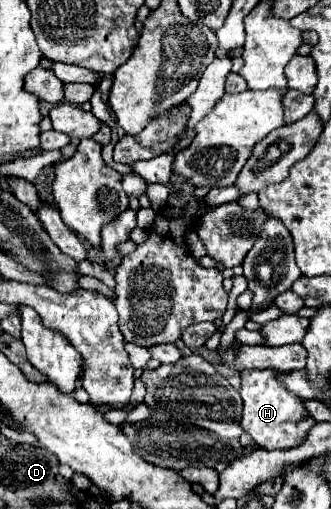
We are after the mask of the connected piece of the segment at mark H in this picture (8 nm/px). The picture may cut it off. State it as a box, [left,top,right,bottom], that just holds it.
[241,370,315,450]

